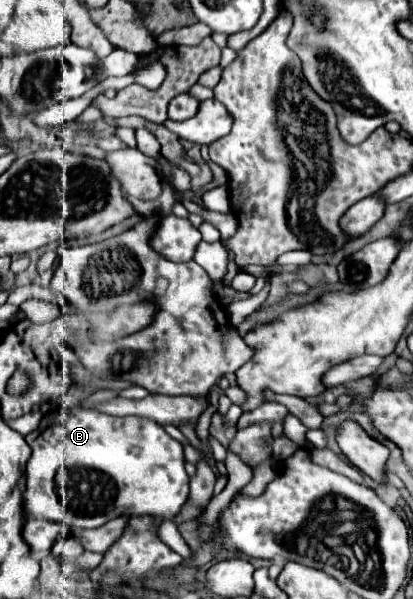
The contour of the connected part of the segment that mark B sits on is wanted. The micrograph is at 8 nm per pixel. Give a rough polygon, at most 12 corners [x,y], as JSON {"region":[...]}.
{"region":[[56,408],[24,512],[72,530],[174,520],[184,448],[142,416]]}

